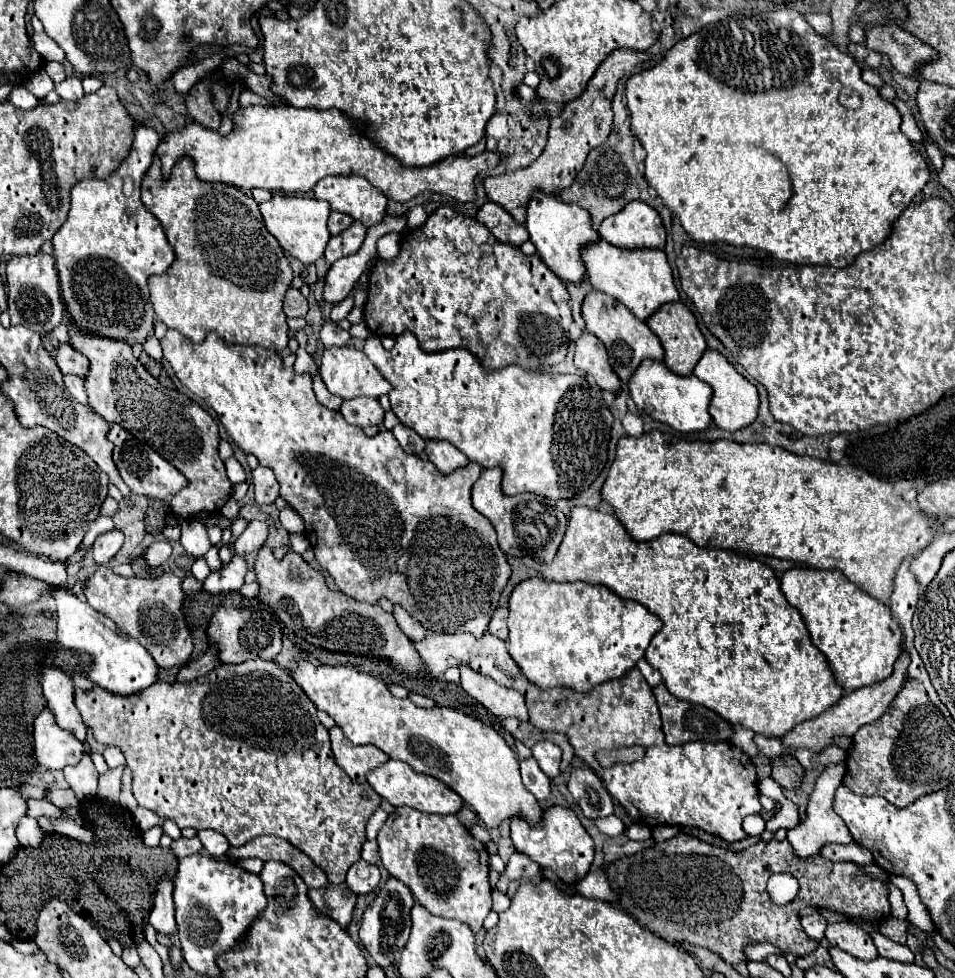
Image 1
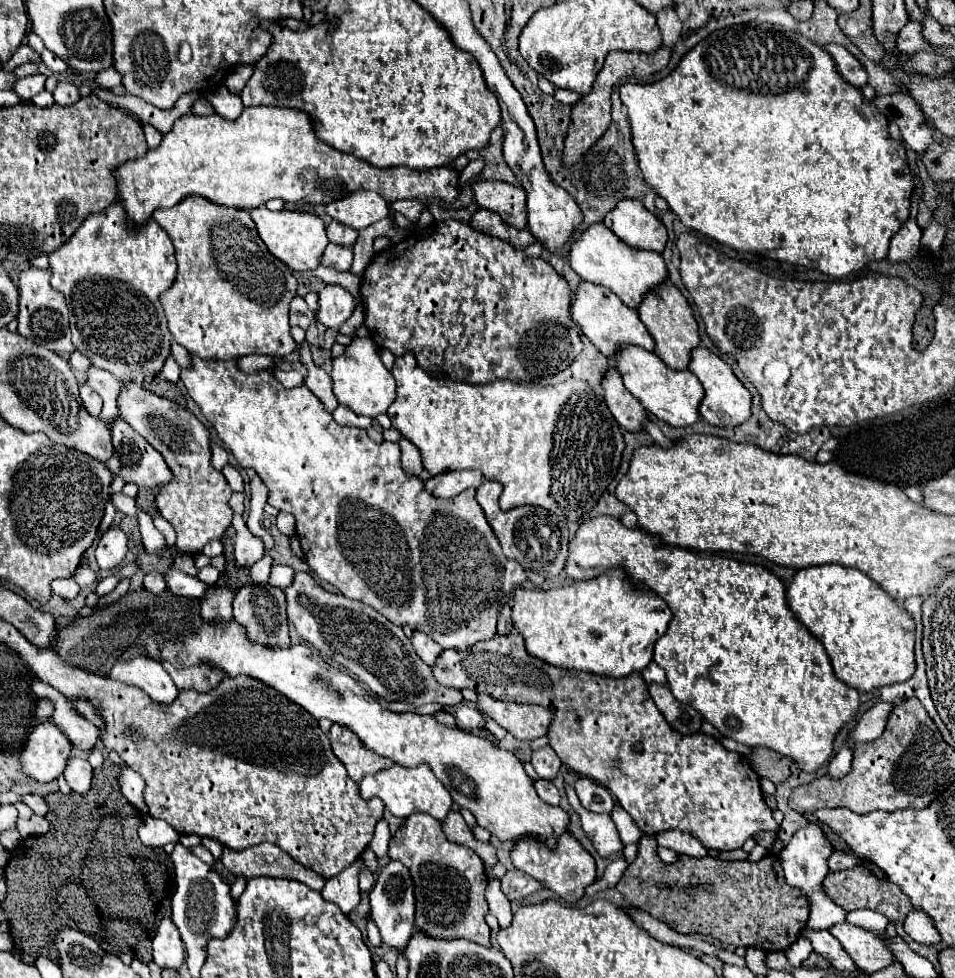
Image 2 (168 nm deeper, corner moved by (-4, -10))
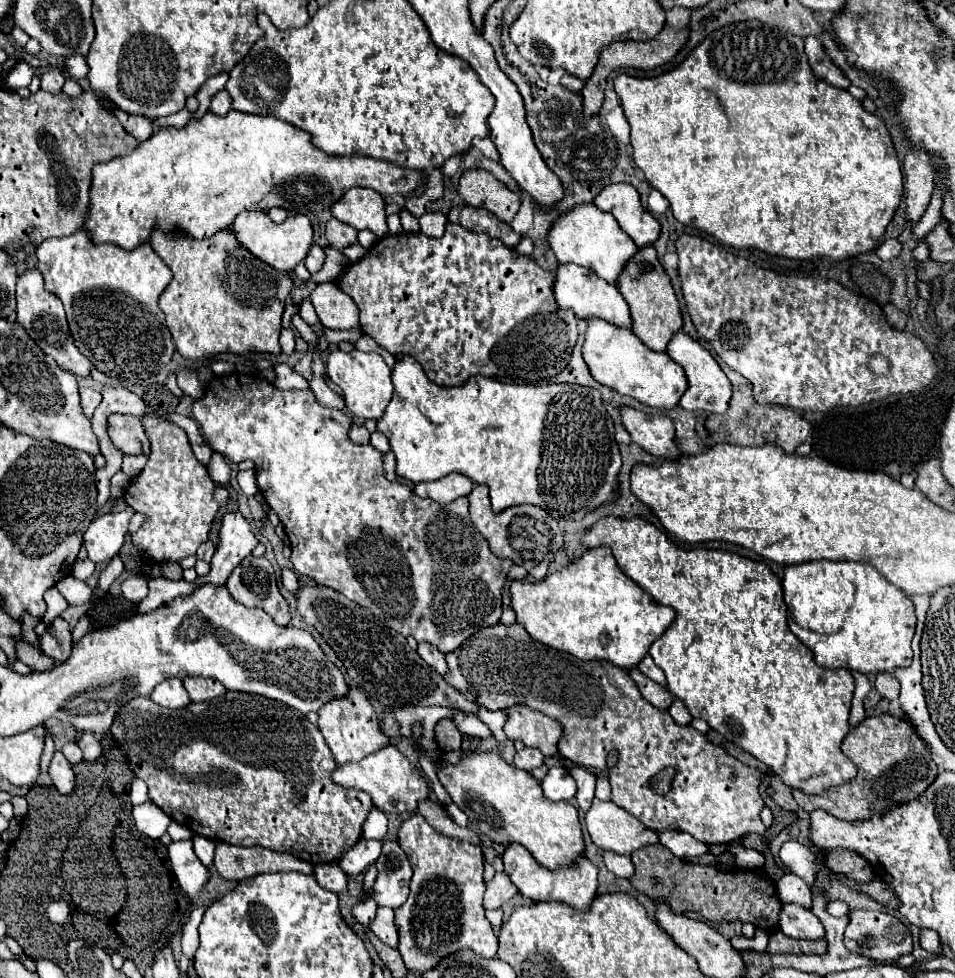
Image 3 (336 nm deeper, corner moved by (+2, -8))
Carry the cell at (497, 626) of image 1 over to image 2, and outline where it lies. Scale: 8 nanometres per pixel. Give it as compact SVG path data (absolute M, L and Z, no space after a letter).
M504 605L498 617L498 635L508 635L512 631L512 619L510 619L510 605Z

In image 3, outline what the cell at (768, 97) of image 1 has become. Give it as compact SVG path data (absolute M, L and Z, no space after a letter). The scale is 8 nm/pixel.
M742 21L736 25L728 25L724 29L710 33L676 69L658 75L654 79L640 79L622 73L614 79L614 89L622 101L624 115L632 129L630 145L634 149L632 151L634 163L640 169L644 169L648 183L668 199L676 221L696 227L716 237L724 245L736 249L754 247L770 255L780 255L788 259L813 260L819 257L846 259L858 253L868 253L876 247L896 207L902 201L904 175L886 125L876 115L868 113L862 107L862 103L854 99L846 89L836 89L826 81L816 79L804 53L804 41L796 35L782 33L780 29L770 29L760 21Z

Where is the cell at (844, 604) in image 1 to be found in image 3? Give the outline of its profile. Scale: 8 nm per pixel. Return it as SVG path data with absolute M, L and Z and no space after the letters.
M808 561L786 565L782 575L790 631L828 669L882 673L912 663L910 641L916 627L914 603L862 561Z

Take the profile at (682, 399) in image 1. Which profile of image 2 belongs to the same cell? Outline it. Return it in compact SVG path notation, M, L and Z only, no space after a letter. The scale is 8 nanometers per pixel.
M626 347L620 351L616 369L624 379L624 387L642 403L644 411L656 415L670 427L688 427L700 421L698 405L702 403L704 391L690 371L672 371L654 353L642 351L642 347Z

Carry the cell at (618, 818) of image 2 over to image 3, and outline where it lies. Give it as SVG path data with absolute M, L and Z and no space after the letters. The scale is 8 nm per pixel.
M598 775L598 779L596 779L596 797L604 799L604 801L610 801L610 783L602 775Z

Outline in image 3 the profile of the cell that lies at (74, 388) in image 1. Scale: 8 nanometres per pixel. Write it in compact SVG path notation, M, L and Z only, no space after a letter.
M80 387L80 405L82 405L82 411L86 417L92 417L92 413L100 405L100 401L102 401L102 395L96 389Z

